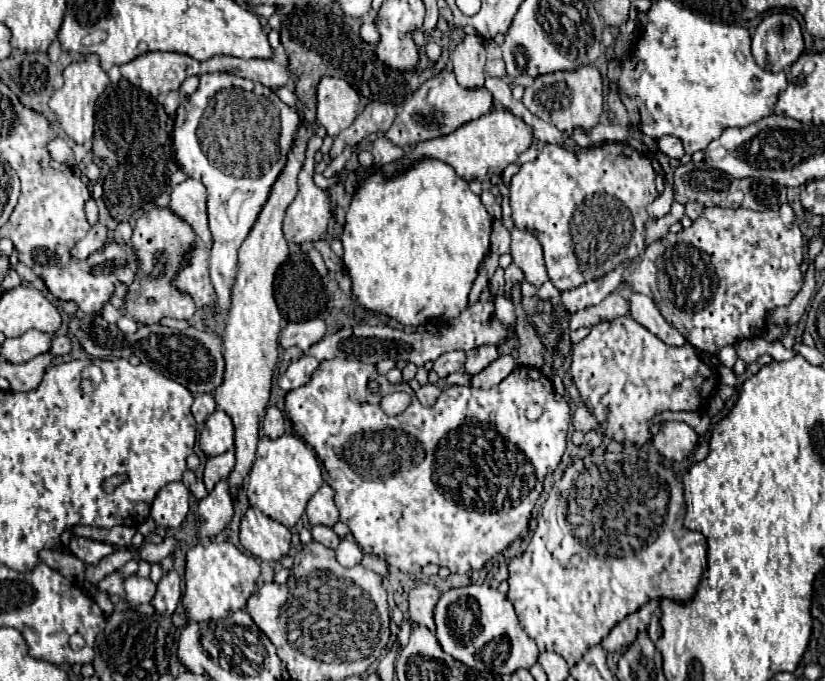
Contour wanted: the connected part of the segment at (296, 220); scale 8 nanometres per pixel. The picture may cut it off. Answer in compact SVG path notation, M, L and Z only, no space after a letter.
M313 164L299 174L299 192L283 218L283 234L289 242L319 240L329 224L331 206L325 190L313 182Z

